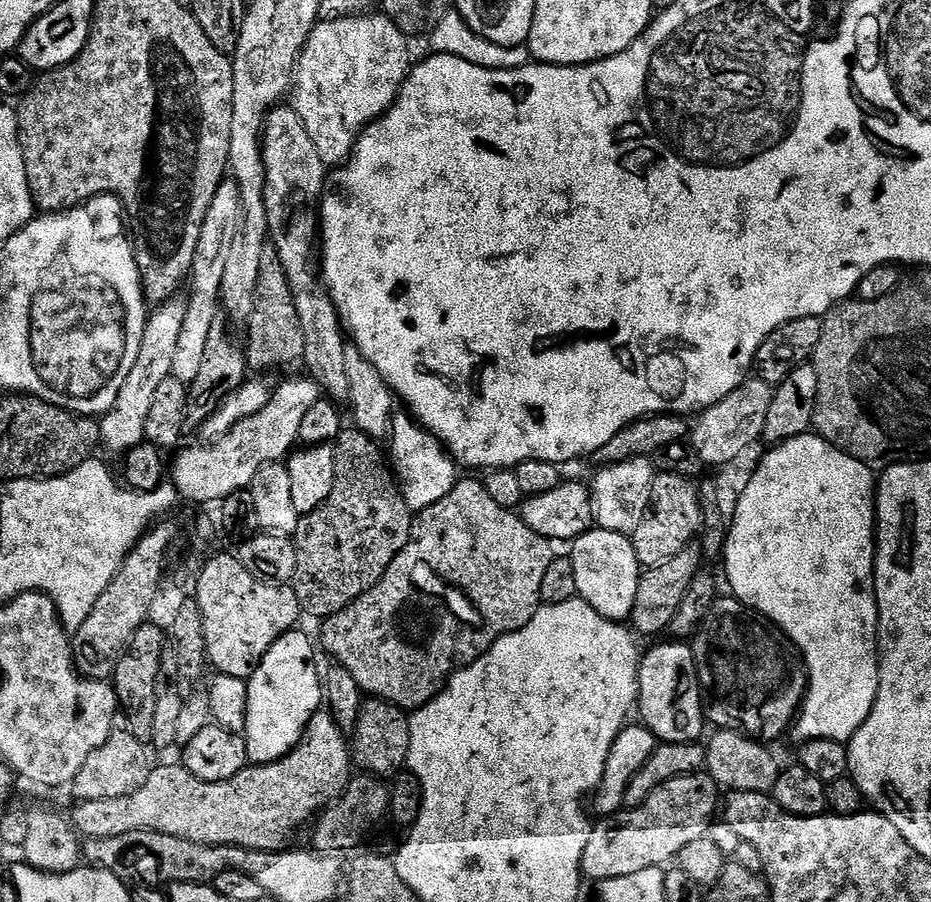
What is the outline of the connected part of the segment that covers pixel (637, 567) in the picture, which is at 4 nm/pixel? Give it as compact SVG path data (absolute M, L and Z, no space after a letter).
M595 527L574 540L570 548L577 595L607 620L616 623L627 621L633 612L642 575L642 566L637 562L631 539L625 533Z

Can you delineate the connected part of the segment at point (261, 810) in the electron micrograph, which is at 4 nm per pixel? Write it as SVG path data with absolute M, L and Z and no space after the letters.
M321 710L310 718L300 743L274 762L252 764L226 782L206 782L202 778L194 778L194 774L190 774L190 770L186 770L180 762L164 764L161 768L153 767L146 782L138 786L134 794L126 794L126 798L102 798L102 802L79 801L75 805L77 808L70 812L70 820L77 833L89 841L109 840L118 838L118 834L146 831L170 834L174 838L186 838L186 842L199 844L225 844L231 848L283 852L291 845L288 843L292 835L304 823L307 825L346 791L353 776L354 761L345 729L341 728L331 712Z

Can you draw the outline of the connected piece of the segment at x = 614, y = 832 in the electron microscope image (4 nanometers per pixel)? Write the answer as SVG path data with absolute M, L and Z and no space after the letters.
M693 774L691 776L679 776L670 782L662 782L646 802L642 802L636 808L624 808L614 813L597 819L592 824L590 842L586 842L586 850L582 850L580 871L593 882L601 882L606 879L622 878L623 875L636 874L639 871L649 871L675 861L678 850L686 846L694 838L705 835L709 824L713 823L718 812L718 800L716 804L716 792L718 785L707 774Z

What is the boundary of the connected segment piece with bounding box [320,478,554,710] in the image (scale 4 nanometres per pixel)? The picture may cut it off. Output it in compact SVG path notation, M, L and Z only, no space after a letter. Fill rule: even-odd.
M457 479L453 489L441 501L434 502L428 509L415 513L412 536L409 538L408 545L390 562L385 576L369 592L362 594L356 601L350 602L345 609L323 621L324 629L320 632L320 640L324 643L325 650L333 656L331 659L346 670L350 670L350 675L354 678L354 682L358 682L361 693L377 700L385 700L405 710L421 708L441 692L444 685L448 683L448 677L456 669L473 664L479 656L486 654L486 650L490 650L494 642L498 642L498 638L502 638L507 632L522 630L522 626L526 626L526 622L534 618L534 614L542 606L540 599L542 577L546 574L546 566L550 566L554 558L552 548L554 548L553 541L530 530L530 526L526 526L524 519L513 509L498 506L498 502L494 502L494 498L486 494L483 483L479 479ZM448 580L460 580L460 588L455 588Z

